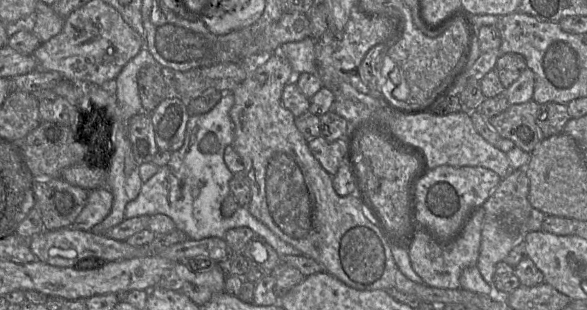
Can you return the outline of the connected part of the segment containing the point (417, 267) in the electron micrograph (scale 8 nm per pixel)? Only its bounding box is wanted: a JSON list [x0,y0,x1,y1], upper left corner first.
[408,206,484,289]

